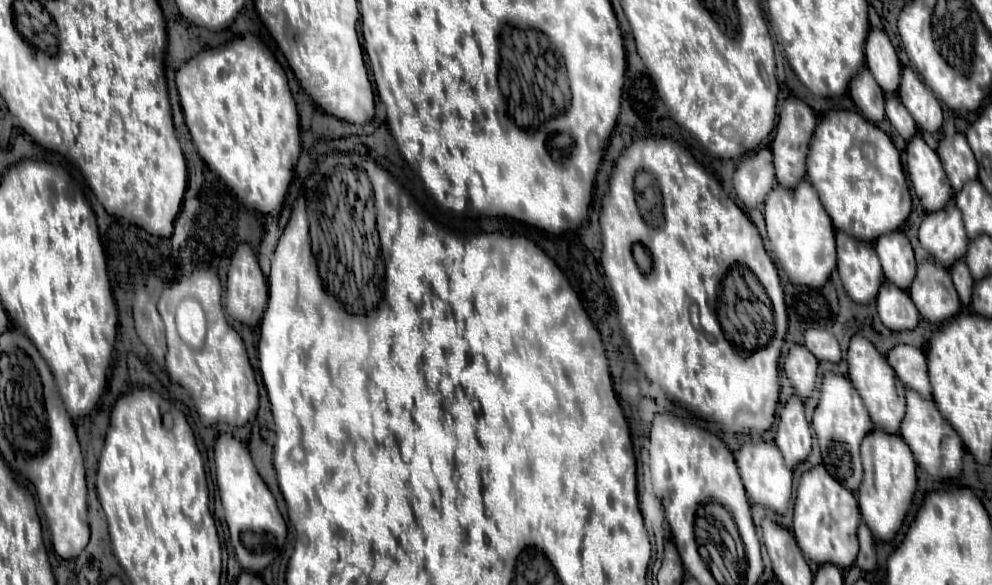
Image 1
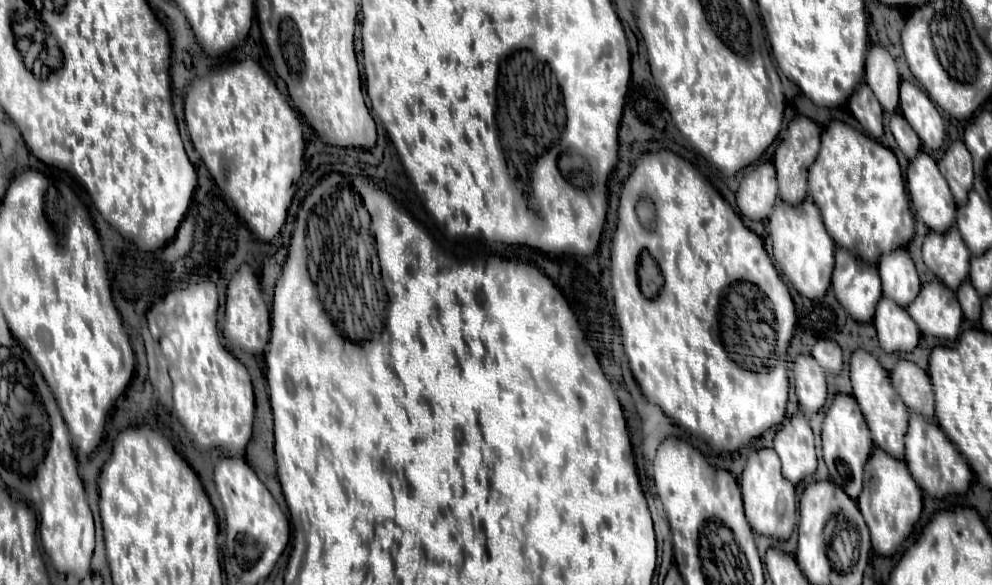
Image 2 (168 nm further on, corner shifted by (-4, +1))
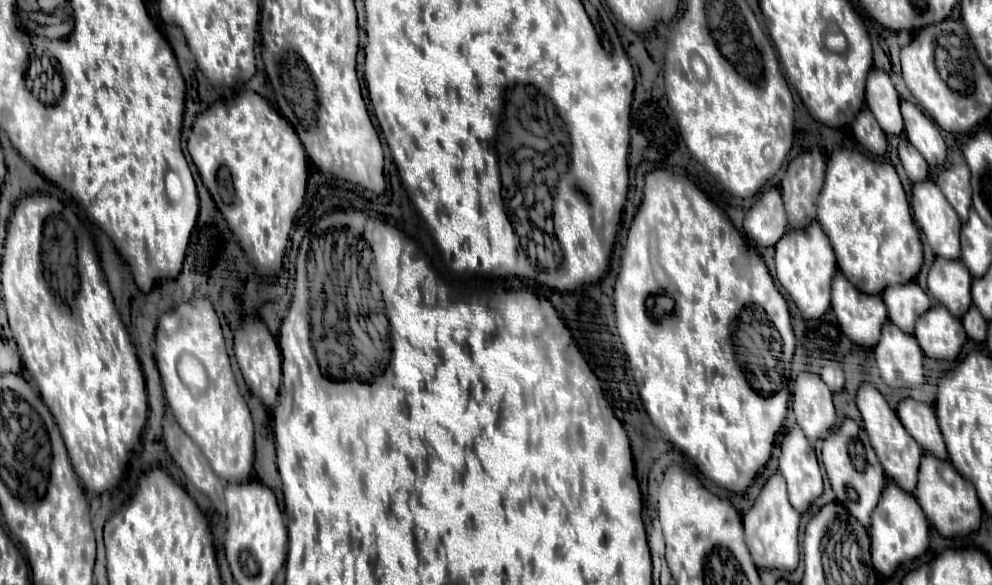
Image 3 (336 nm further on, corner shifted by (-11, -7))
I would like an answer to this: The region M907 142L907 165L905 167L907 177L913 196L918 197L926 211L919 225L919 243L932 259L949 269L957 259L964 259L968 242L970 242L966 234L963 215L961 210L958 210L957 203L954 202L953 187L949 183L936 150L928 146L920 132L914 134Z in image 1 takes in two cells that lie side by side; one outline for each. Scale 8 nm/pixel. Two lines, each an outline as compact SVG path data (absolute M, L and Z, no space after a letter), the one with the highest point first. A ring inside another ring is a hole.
M922 133L914 134L907 142L907 165L905 169L913 196L918 197L926 212L941 210L941 207L946 206L946 202L954 197L953 187L949 183L942 162L936 150L929 147L927 142L923 140Z
M953 198L946 202L946 206L941 207L941 210L926 212L919 225L918 239L930 257L945 268L949 269L957 259L964 259L970 239L966 234L961 210L958 210Z

